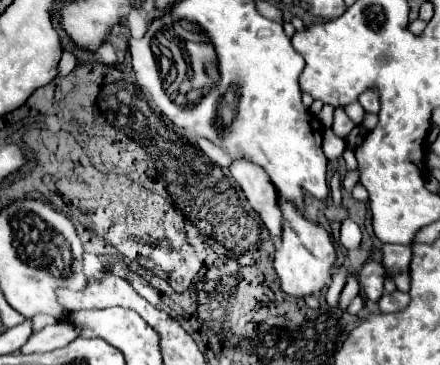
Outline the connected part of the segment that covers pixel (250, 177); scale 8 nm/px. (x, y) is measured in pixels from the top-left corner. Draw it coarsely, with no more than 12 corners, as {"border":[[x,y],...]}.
{"border":[[241,158],[229,174],[279,244],[283,212],[261,166]]}

